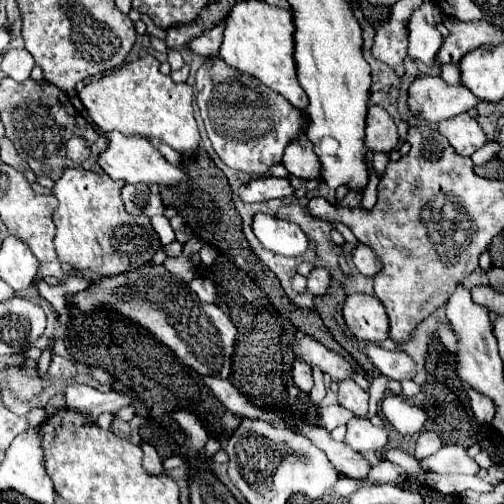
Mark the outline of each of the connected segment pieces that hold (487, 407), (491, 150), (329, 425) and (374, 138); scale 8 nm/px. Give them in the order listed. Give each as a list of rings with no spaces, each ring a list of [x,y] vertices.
[[[469,389],[467,391],[469,399],[471,399],[471,409],[473,409],[473,415],[479,423],[491,423],[493,415],[495,415],[495,407],[493,407],[493,401],[487,397],[487,395],[479,395],[477,391]]]
[[[493,141],[476,150],[471,155],[471,159],[474,165],[481,166],[484,165],[487,161],[493,159],[493,157],[497,157],[499,151],[499,145]]]
[[[329,405],[329,407],[319,409],[319,417],[321,417],[321,425],[327,431],[333,431],[337,425],[347,423],[353,417],[353,413],[347,411],[345,407],[341,407],[341,405]]]
[[[371,105],[367,111],[367,127],[365,127],[365,147],[369,151],[389,153],[399,145],[397,127],[391,115],[381,105]]]

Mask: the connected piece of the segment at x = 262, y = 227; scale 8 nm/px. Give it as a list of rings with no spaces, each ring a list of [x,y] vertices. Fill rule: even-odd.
[[[257,213],[253,219],[253,233],[269,251],[285,257],[301,257],[309,249],[309,241],[299,225]]]

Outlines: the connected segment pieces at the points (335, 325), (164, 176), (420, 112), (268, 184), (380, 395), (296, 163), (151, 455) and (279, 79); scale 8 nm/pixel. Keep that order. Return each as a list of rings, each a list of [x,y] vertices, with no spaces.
[[[333,281],[329,285],[329,291],[325,295],[315,297],[315,311],[321,315],[325,327],[331,331],[331,335],[335,337],[335,341],[353,355],[353,359],[363,367],[363,371],[367,375],[373,373],[373,365],[369,363],[367,355],[365,355],[365,347],[353,339],[353,335],[349,335],[347,325],[343,321],[341,309],[343,309],[343,301],[345,301],[345,293],[339,281]]]
[[[101,131],[107,139],[109,139],[109,147],[99,155],[97,163],[103,167],[103,171],[111,177],[111,179],[123,179],[125,183],[145,183],[145,185],[163,185],[163,187],[175,187],[183,181],[189,181],[187,173],[179,167],[173,167],[171,163],[165,161],[165,157],[159,153],[157,147],[151,145],[151,141],[141,139],[141,137],[125,137],[117,131],[113,133],[105,133]]]
[[[419,77],[409,85],[407,107],[431,125],[461,115],[479,103],[463,85],[447,85],[441,77]]]
[[[271,175],[251,179],[247,185],[243,185],[239,189],[239,195],[245,203],[261,203],[261,201],[269,201],[269,199],[283,199],[283,197],[291,197],[293,193],[295,193],[295,189],[289,183],[289,179],[277,179]]]
[[[380,375],[379,377],[372,380],[368,391],[370,409],[366,418],[370,419],[371,417],[373,417],[373,415],[377,414],[380,405],[379,401],[382,401],[384,398],[387,381],[389,381],[389,378],[384,375]]]
[[[301,135],[301,139],[293,141],[285,149],[285,159],[281,163],[293,177],[321,179],[321,161],[317,159],[313,143],[307,139],[307,135]]]
[[[143,443],[141,449],[143,449],[143,467],[145,467],[145,471],[149,471],[153,475],[163,473],[163,463],[161,463],[161,457],[157,455],[157,449],[149,443]]]
[[[241,1],[231,9],[225,23],[227,27],[223,33],[223,45],[219,57],[227,65],[253,75],[269,89],[285,95],[285,99],[289,99],[293,107],[305,111],[309,99],[297,81],[297,63],[293,59],[293,51],[295,51],[293,13],[289,9],[271,7],[263,1]]]

